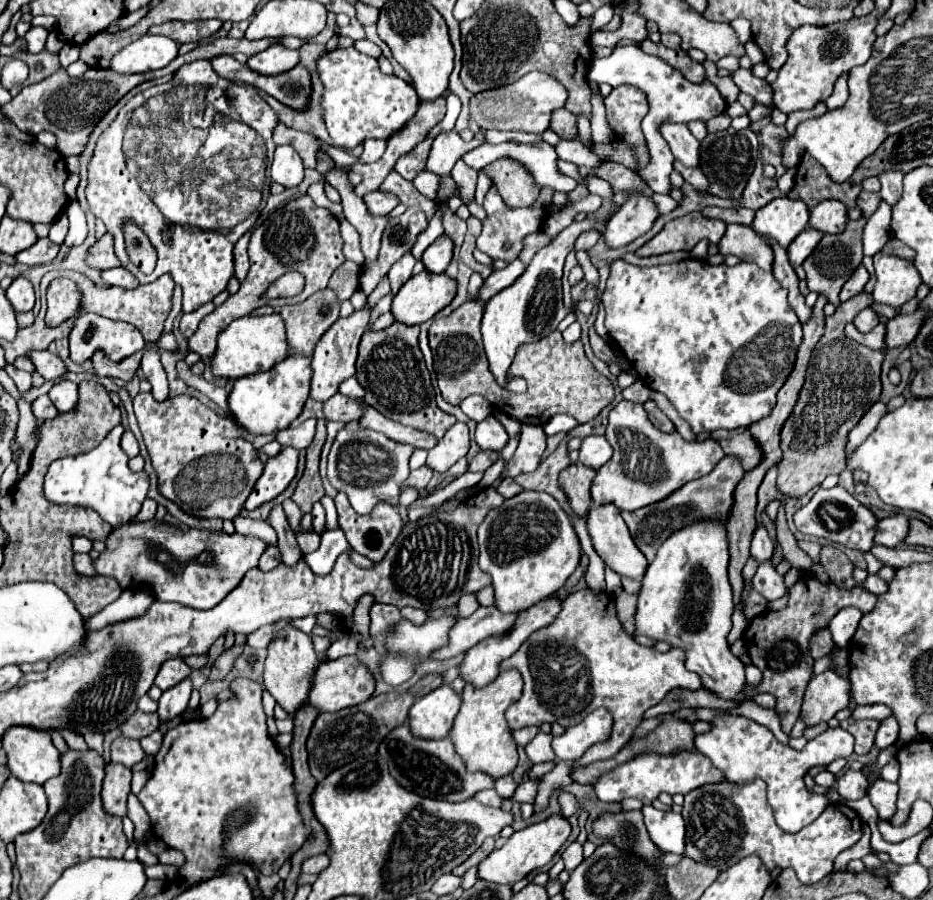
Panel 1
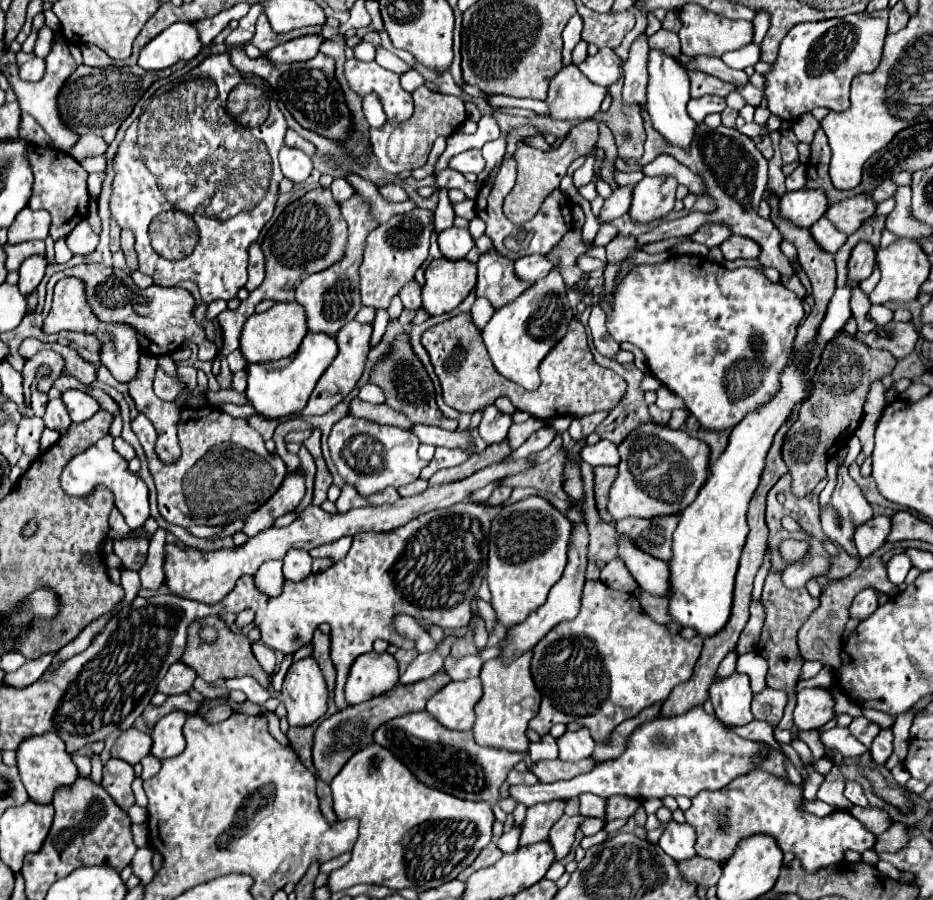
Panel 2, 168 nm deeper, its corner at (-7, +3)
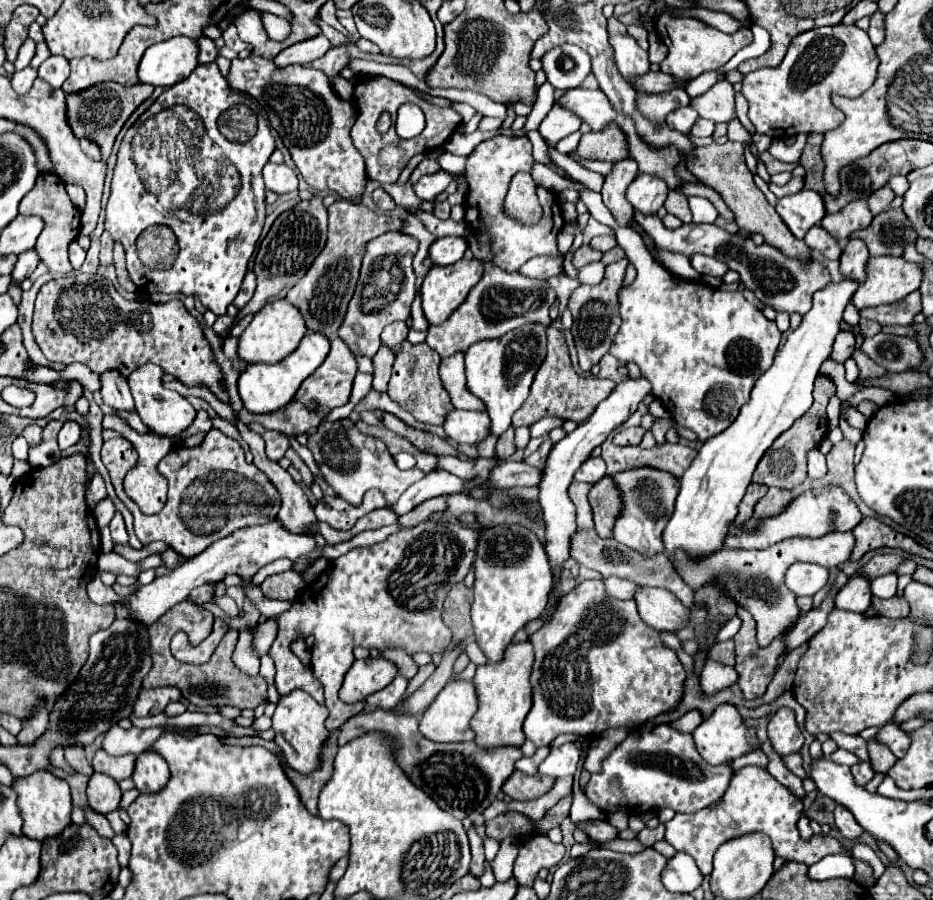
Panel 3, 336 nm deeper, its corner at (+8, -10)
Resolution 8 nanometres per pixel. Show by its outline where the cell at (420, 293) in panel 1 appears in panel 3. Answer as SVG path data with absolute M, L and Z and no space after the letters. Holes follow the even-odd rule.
M461 259L447 267L433 265L421 285L423 311L431 325L443 323L477 285L483 273L483 263L477 259Z

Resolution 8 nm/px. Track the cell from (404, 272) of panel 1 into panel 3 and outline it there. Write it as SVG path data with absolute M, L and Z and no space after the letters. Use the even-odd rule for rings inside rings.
M397 321L397 323L391 323L391 325L387 325L385 329L383 329L383 333L381 333L381 343L387 347L387 349L391 349L393 351L393 355L397 355L399 351L401 351L401 343L407 339L407 323L401 323L401 321Z

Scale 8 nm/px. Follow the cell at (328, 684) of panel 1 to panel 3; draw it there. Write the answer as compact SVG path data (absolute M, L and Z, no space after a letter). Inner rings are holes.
M379 657L379 659L357 659L351 669L345 673L341 687L341 699L355 703L367 699L367 695L383 689L397 675L397 665Z

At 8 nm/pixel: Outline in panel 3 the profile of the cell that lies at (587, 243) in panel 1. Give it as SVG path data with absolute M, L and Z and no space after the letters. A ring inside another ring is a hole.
M601 235L601 237L593 237L591 239L591 247L593 249L599 249L599 251L609 251L609 249L613 249L617 245L617 241L615 241L615 235Z

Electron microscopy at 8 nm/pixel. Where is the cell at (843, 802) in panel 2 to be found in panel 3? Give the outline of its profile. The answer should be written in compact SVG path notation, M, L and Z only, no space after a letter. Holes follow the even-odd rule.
M659 725L653 731L631 731L627 739L603 759L603 771L591 775L585 795L593 805L607 813L659 813L665 807L671 807L677 813L695 813L719 801L727 791L731 777L733 771L727 763L713 767L703 761L689 733Z

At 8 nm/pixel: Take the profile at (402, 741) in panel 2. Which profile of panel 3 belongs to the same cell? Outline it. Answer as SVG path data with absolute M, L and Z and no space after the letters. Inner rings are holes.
M363 709L349 719L339 733L339 747L349 743L361 733L383 731L399 743L399 765L409 779L423 789L443 811L449 811L457 819L477 817L487 805L491 805L503 787L503 781L515 771L515 761L523 757L521 747L481 749L477 743L435 743L419 733L419 721L415 715L405 715L385 709Z

